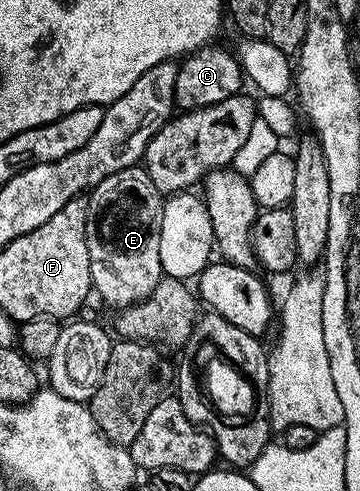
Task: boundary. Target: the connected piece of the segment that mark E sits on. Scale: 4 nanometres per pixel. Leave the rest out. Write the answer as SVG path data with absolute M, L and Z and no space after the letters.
M136 165L129 169L121 169L121 173L113 173L105 177L105 181L91 188L86 201L85 241L89 245L89 269L94 294L96 296L99 294L109 306L115 307L114 309L129 307L147 299L159 280L164 278L159 250L161 249L161 217L165 202L164 196L153 185L147 168Z

